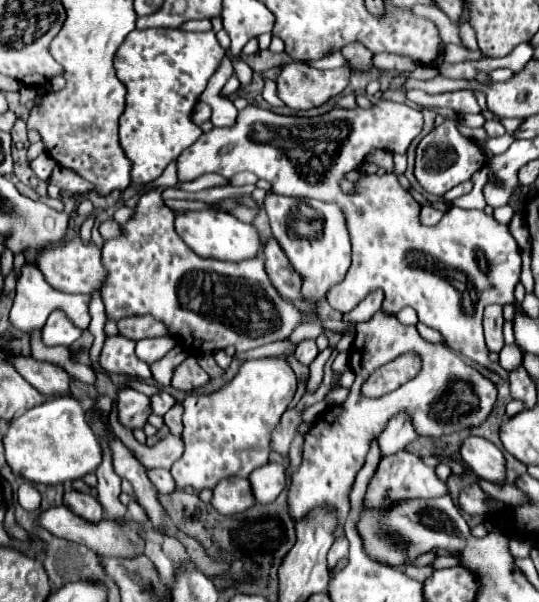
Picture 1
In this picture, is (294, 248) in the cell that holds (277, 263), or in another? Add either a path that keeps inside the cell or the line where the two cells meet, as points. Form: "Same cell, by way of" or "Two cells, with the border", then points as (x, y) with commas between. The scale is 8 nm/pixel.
Two cells, with the border (273, 236), (281, 245), (294, 270), (302, 275), (304, 279), (302, 294), (308, 299), (308, 303)

